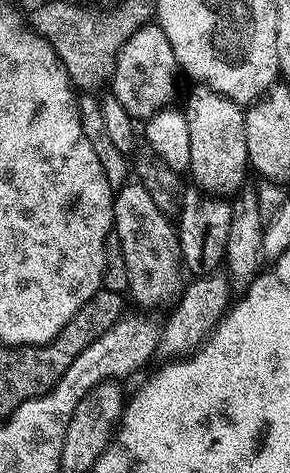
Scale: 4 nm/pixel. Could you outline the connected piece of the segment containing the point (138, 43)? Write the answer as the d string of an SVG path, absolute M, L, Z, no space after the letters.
M150 21L137 30L117 54L111 80L112 94L119 105L127 109L132 119L144 121L172 104L169 102L177 95L177 75L179 76L179 68L175 49L171 49L167 33L163 33L156 22Z

